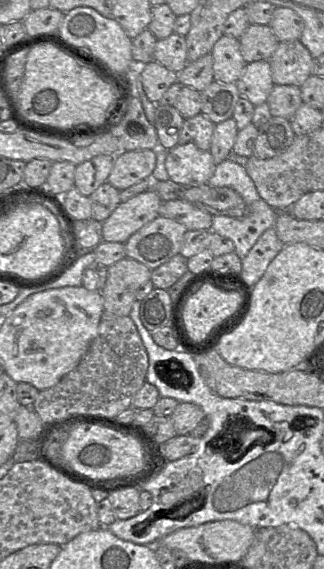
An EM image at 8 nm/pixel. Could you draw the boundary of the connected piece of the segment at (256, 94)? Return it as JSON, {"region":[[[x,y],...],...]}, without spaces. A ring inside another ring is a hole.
{"region":[[[269,61],[248,63],[241,78],[236,83],[241,97],[247,98],[253,105],[267,103],[275,86]]]}

